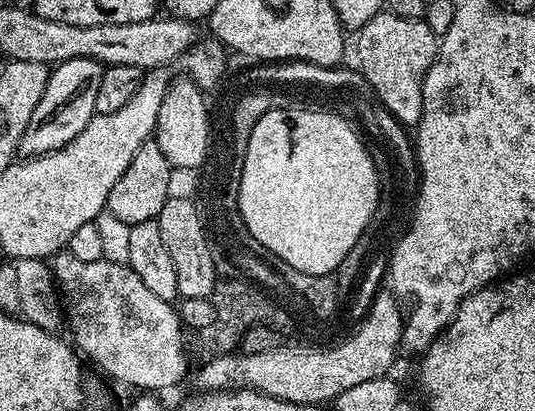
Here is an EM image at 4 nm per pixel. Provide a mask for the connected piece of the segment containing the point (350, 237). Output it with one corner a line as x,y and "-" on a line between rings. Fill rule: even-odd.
278,108
265,112
257,124
253,127
252,135
249,136
247,151
245,152
243,171
240,174
239,210
252,233
253,240
259,241
271,253
281,256
285,264
293,264
300,272
309,272
324,276
333,273
339,264
349,255
350,249
357,244
358,238
365,232
379,202
378,172
375,170
372,151
367,150
365,143
359,139
359,134
350,126
346,117
340,117
337,113
325,110
312,110
304,108

